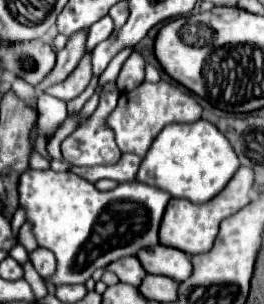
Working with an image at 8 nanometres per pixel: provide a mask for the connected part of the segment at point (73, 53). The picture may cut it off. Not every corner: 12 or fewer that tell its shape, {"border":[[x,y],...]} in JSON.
{"border":[[87,32],[69,38],[55,68],[35,86],[41,94],[63,82],[83,58]]}

